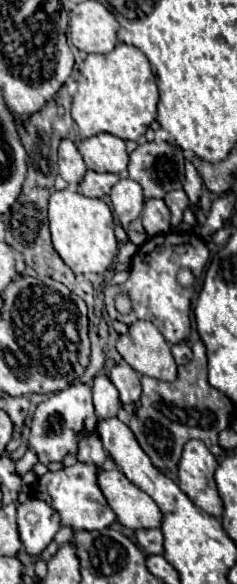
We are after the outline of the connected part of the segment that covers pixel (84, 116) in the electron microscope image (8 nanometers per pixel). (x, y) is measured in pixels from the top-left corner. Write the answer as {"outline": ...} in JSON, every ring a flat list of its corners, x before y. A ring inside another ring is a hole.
{"outline":[[119,42,109,54,89,54,81,66,71,114,81,138,107,132,121,140,139,140,157,116,157,84,149,60,135,46]]}

